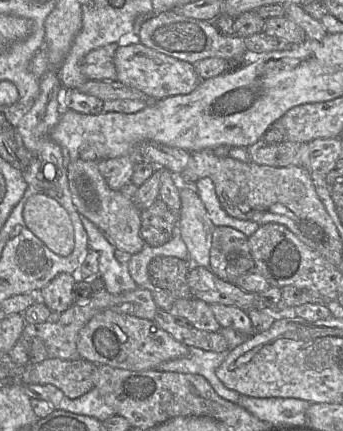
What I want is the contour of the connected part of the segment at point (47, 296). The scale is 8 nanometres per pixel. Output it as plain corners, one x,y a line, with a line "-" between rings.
60,273
38,293
38,298
55,314
66,311
73,305
73,289
76,277

